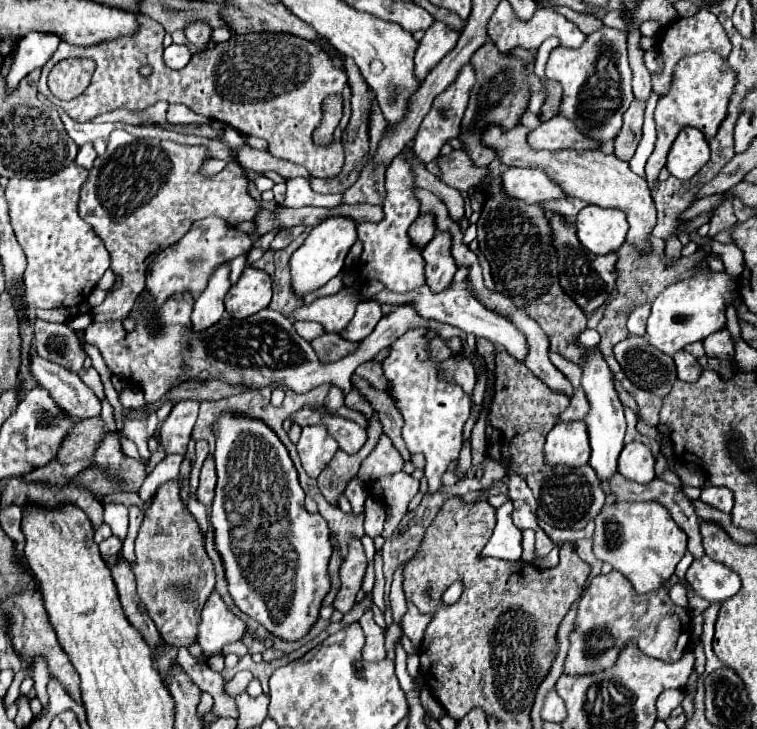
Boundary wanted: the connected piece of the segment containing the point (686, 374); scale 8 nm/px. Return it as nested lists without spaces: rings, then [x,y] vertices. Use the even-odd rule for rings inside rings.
[[[684,349],[674,355],[674,363],[676,363],[676,369],[678,369],[678,379],[682,379],[682,381],[696,381],[702,373],[698,359]]]

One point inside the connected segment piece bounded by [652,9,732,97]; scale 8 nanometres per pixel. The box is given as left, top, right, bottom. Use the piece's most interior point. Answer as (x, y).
(702, 32)

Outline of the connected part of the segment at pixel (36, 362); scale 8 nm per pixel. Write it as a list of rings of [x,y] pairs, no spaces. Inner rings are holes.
[[[32,345],[30,353],[30,373],[36,383],[46,387],[50,395],[68,411],[68,415],[80,415],[80,419],[90,419],[100,415],[100,399],[96,393],[74,373],[66,367],[42,359]]]

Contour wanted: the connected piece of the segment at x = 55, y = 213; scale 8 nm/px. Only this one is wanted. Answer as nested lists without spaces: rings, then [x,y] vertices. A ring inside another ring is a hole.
[[[72,163],[46,179],[12,177],[6,187],[10,223],[28,259],[24,287],[30,311],[78,307],[84,301],[84,291],[88,299],[90,291],[110,267],[104,241],[78,215],[80,191],[86,179],[88,171]]]

